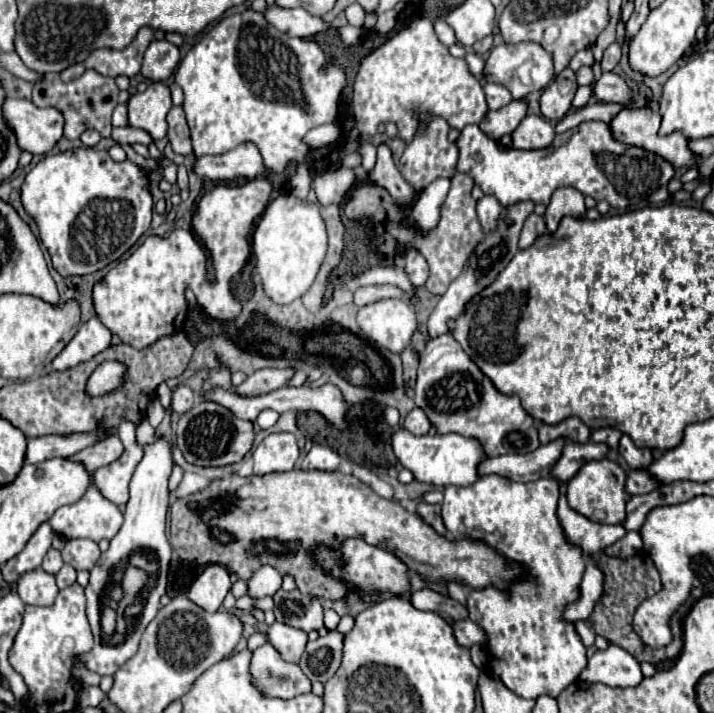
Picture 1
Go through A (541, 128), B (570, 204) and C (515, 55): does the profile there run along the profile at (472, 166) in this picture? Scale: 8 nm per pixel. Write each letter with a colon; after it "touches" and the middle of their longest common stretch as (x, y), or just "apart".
A: touches (535, 148)
B: touches (569, 186)
C: apart

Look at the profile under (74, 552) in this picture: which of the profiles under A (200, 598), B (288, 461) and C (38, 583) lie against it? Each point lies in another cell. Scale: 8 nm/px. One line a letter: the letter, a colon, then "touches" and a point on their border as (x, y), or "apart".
A: apart
B: apart
C: apart

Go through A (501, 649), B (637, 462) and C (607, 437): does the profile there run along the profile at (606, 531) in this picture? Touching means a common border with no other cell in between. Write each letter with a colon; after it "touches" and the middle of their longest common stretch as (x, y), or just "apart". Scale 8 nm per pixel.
A: touches (563, 529)
B: apart
C: apart

